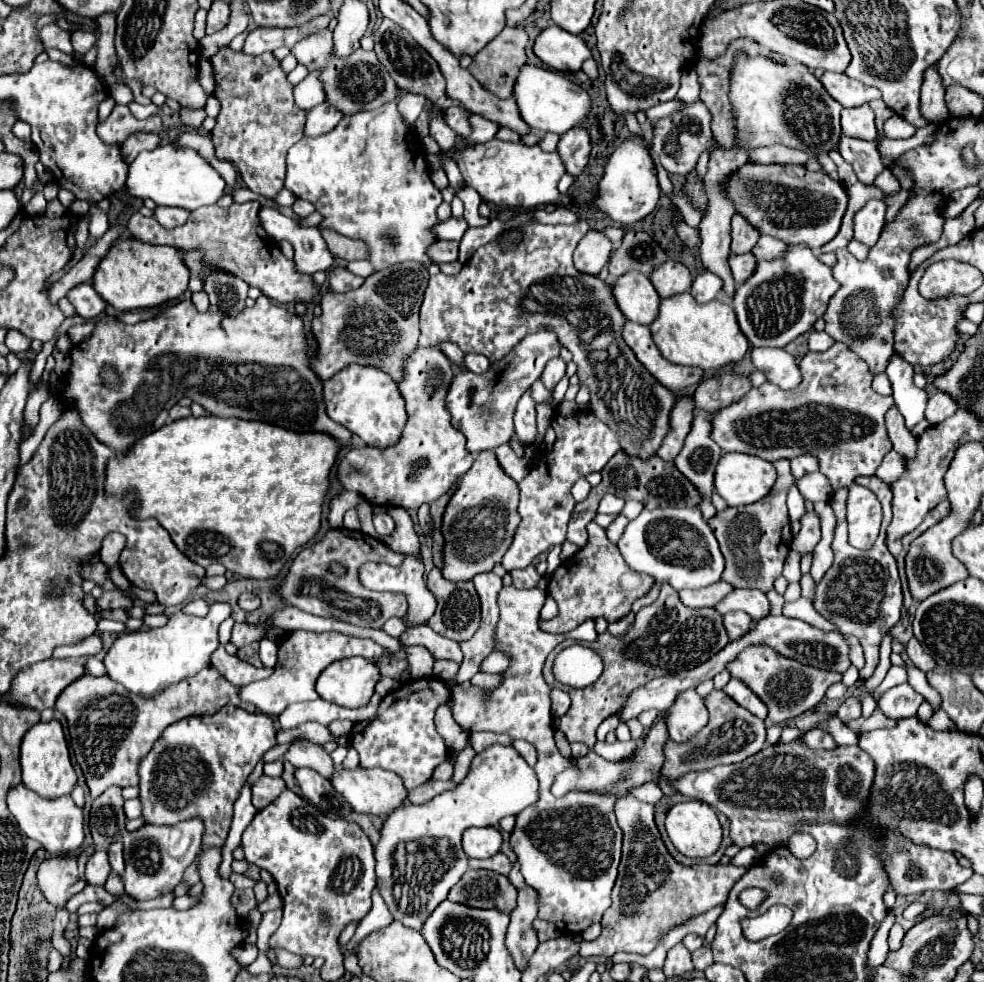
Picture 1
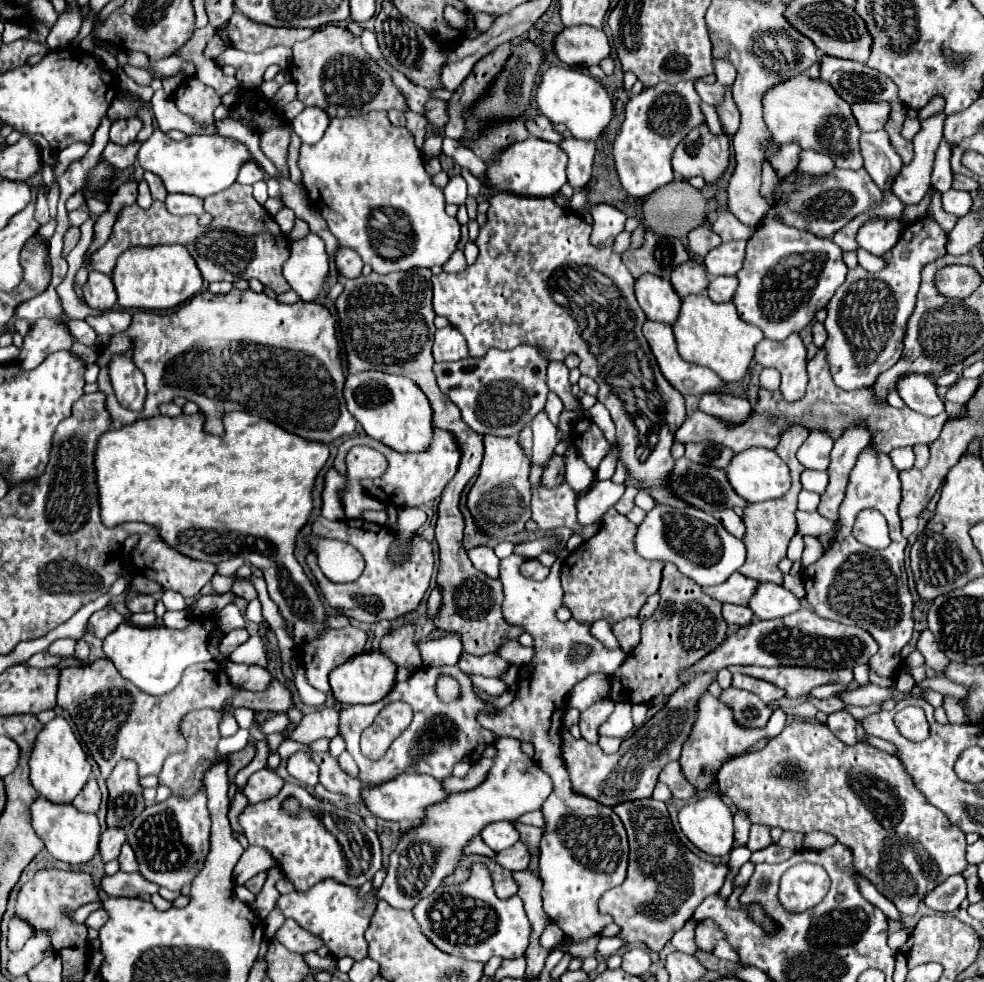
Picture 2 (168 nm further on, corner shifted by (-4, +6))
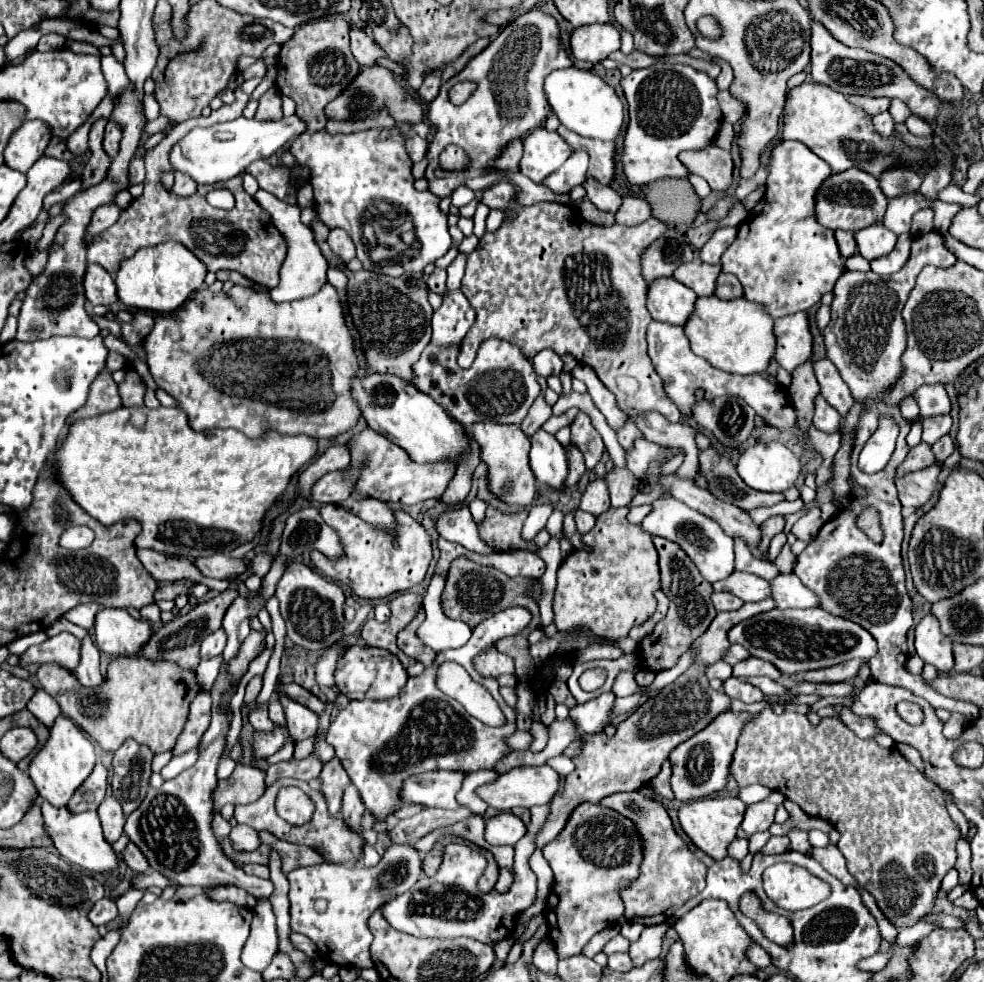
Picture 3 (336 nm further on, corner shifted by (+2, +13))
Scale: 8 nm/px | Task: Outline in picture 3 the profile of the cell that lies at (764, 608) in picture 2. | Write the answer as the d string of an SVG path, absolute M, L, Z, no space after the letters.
M779 573L773 581L773 599L777 601L777 609L811 609L819 605L819 597L817 593L813 593L811 589L807 589L801 579L793 573Z

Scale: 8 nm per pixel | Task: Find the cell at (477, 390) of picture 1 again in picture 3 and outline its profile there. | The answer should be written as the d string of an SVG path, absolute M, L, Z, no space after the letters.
M485 339L473 365L461 369L457 365L459 345L427 345L419 361L413 365L413 387L429 395L439 403L455 421L469 427L473 423L521 423L525 413L539 395L537 375L533 373L531 361L511 343L503 339Z

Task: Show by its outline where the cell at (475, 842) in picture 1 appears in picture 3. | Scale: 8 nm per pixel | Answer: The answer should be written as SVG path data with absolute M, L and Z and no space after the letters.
M499 813L485 821L485 839L491 845L515 845L525 833L525 823L513 813Z

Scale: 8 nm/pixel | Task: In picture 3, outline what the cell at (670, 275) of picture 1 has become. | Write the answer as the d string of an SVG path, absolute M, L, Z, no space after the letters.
M695 257L693 261L679 265L673 277L683 285L691 287L699 297L703 297L703 295L715 295L715 281L719 273L721 273L719 265L709 265L703 263L699 257Z

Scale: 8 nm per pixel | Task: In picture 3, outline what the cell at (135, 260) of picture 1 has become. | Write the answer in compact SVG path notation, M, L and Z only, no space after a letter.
M165 241L161 245L139 249L131 259L121 263L115 275L119 301L133 309L147 309L157 313L171 313L181 307L193 291L199 291L207 275L207 267L185 245L177 241Z

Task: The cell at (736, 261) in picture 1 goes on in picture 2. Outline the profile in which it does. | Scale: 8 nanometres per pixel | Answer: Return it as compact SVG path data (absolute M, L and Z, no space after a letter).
M733 240L727 244L723 242L705 256L705 268L713 276L737 274L739 268L743 266L743 252L745 252L745 240Z

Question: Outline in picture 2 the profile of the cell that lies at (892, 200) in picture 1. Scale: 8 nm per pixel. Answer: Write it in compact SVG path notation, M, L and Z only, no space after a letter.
M929 190L921 202L905 206L905 210L903 210L903 216L901 216L901 222L903 222L903 224L915 222L915 220L919 220L921 216L925 216L925 214L927 214L927 206L929 206L929 198L931 198L931 192L933 192L933 190Z

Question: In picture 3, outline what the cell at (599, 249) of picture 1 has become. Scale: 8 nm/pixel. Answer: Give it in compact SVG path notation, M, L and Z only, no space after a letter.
M589 177L583 187L585 187L585 191L587 191L587 199L589 199L595 207L599 207L601 211L615 213L615 211L619 209L621 197L619 197L619 193L613 191L611 187L599 183L599 181L593 179L593 177Z

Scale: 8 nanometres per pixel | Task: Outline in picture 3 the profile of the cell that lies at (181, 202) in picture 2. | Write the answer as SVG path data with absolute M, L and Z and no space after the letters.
M175 173L175 185L171 191L181 197L189 197L197 191L197 183L191 177L185 177L185 173Z

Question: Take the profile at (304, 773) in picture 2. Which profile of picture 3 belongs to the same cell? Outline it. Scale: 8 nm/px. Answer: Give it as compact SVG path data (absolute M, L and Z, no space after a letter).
M279 691L279 701L283 705L285 717L287 717L287 727L293 735L295 741L303 741L307 737L315 737L317 727L319 727L319 715L307 709L305 705L293 701L289 695Z

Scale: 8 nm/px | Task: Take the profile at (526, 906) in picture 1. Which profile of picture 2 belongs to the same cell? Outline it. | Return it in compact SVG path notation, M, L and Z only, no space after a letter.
M515 821L514 825L518 830L518 832L520 833L519 841L526 842L526 844L529 846L531 861L529 863L529 868L527 868L527 870L529 870L529 872L533 872L535 876L539 876L538 847L539 847L541 836L542 836L542 829L535 826L524 825L518 821Z

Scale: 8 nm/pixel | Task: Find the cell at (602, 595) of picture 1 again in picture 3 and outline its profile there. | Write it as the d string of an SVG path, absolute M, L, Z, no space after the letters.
M611 507L605 515L599 515L593 531L583 535L583 541L591 545L593 551L573 551L561 563L553 603L559 631L587 627L595 635L621 639L655 613L655 591L661 589L657 549L641 525L627 521L627 513L627 507Z

